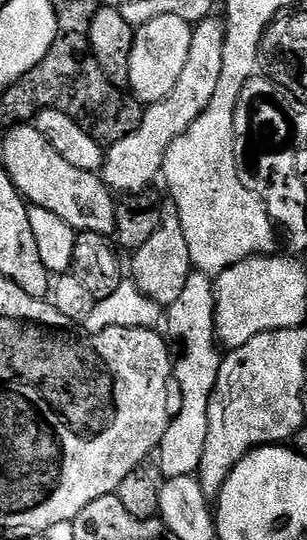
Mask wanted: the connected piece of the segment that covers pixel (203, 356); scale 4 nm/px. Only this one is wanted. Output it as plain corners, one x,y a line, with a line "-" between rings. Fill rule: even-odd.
193,272
189,280
185,280
181,296
177,296
166,311
165,326
171,330
183,330
183,342
187,345
183,350
183,359
175,362
175,380
181,391
181,404
174,411
157,451
158,473
169,479
194,475
201,464
201,456
205,456
209,436
209,404
221,361
221,346
215,334
215,283
212,275

